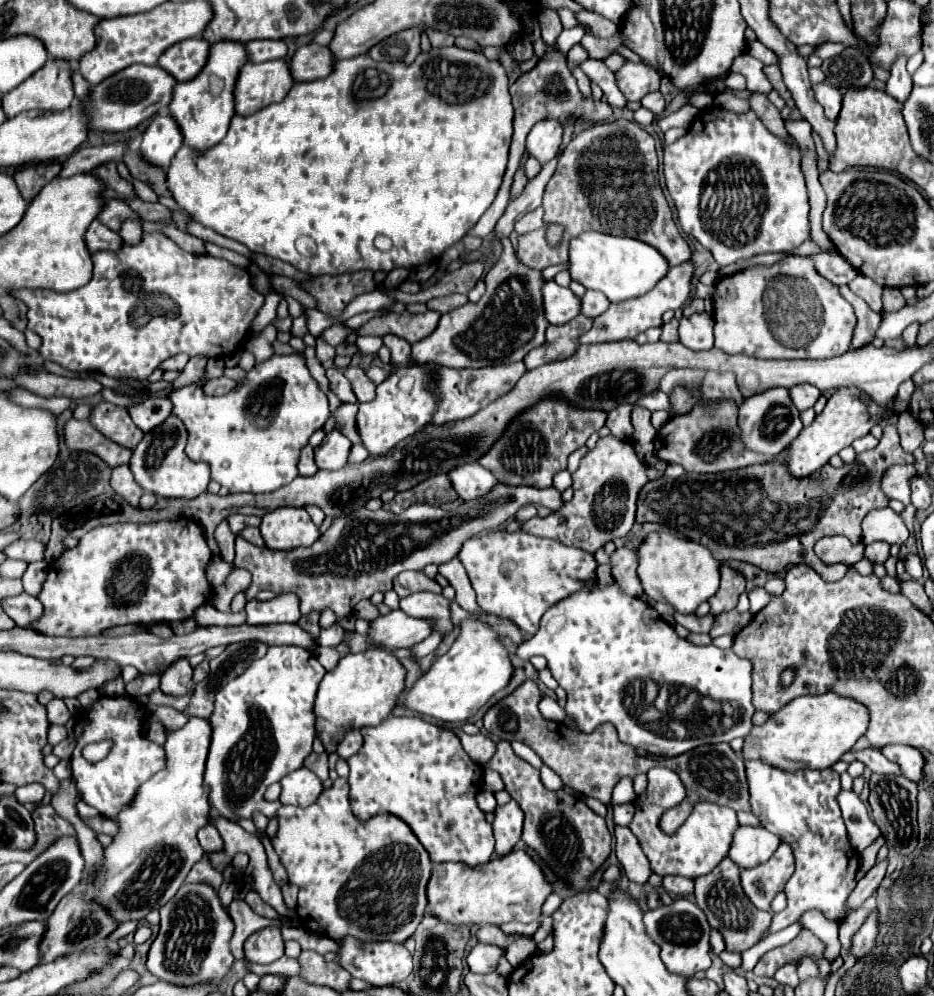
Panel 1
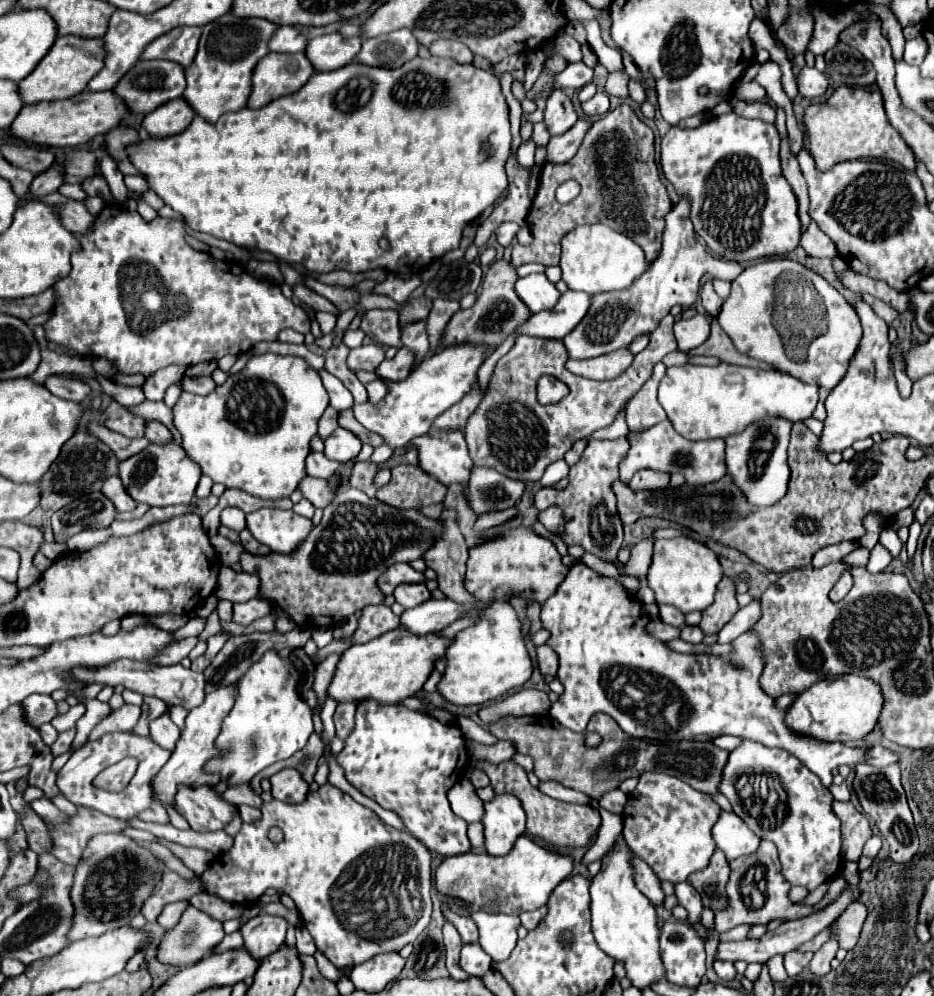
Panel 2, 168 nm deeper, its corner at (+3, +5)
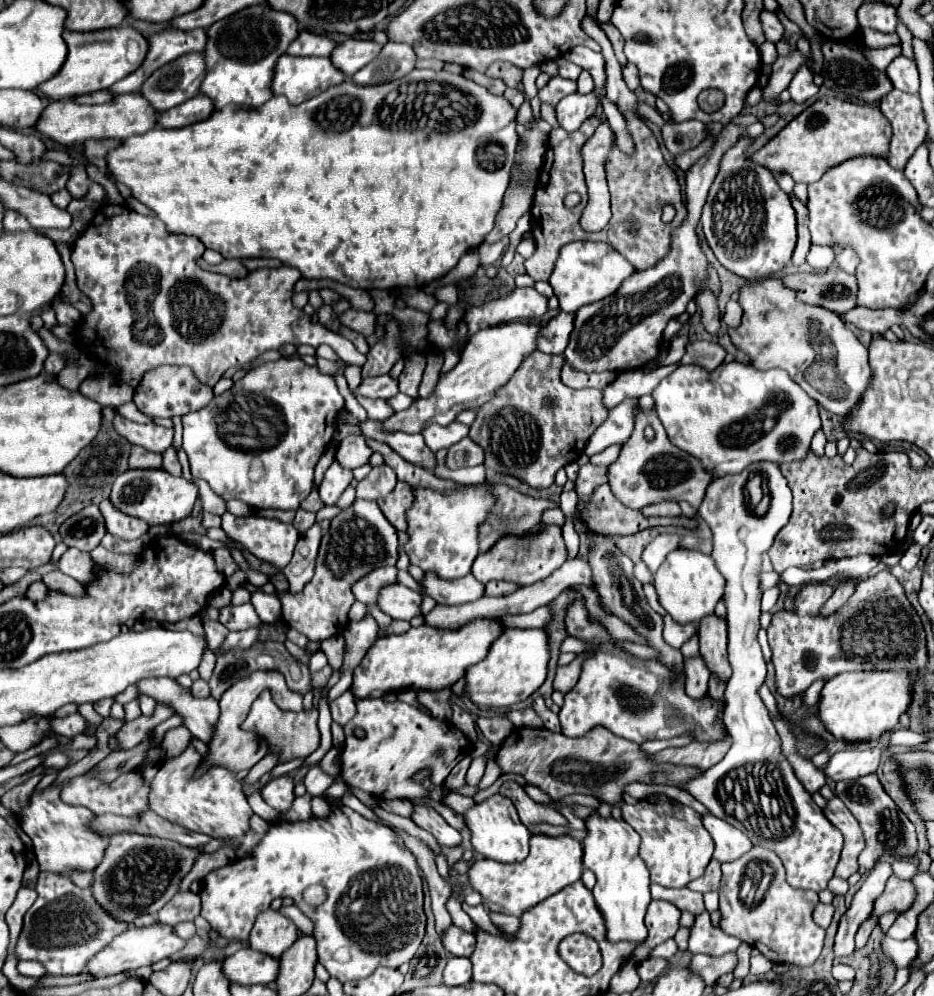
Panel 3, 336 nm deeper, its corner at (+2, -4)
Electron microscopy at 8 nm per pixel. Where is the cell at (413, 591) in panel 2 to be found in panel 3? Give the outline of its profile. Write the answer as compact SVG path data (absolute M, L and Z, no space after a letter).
M391 584L379 592L379 608L395 620L411 620L421 616L421 594L403 584Z

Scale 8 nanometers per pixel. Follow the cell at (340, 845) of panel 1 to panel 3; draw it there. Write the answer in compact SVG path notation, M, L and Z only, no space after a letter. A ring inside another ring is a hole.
M329 800L331 814L327 818L311 816L305 822L277 822L271 824L263 840L253 848L253 852L241 860L209 872L203 878L201 896L201 916L219 930L223 938L247 940L255 918L269 910L275 898L293 898L295 906L309 916L315 930L317 958L327 968L327 972L341 980L359 980L371 976L379 966L399 968L409 962L425 936L427 916L423 910L423 880L419 874L417 858L405 848L403 838L397 836L389 826L363 818L351 808L343 806L341 800ZM311 884L323 884L327 888L327 900L313 908L303 902L303 890Z

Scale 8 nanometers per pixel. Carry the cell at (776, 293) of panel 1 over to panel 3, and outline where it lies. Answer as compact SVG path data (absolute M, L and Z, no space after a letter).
M763 278L759 282L745 284L739 290L739 306L743 308L741 324L729 328L731 342L737 346L737 350L745 352L757 370L771 370L771 368L787 370L791 380L795 380L825 410L845 418L847 412L853 408L853 404L859 402L861 392L867 388L871 380L871 368L867 364L867 348L859 342L855 332L847 328L841 314L815 304L799 302L797 292L785 286L781 278Z

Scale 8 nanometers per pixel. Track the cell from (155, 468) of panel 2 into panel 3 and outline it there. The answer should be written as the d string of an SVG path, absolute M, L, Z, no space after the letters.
M147 468L147 470L125 470L113 482L113 490L109 500L125 514L137 516L145 520L149 526L157 524L173 524L187 516L191 516L195 500L197 500L197 486L183 476L173 476L163 468Z

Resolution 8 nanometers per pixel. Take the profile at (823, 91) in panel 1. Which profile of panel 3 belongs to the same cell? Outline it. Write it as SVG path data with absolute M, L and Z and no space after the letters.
M807 66L799 68L799 72L795 74L795 78L789 84L789 92L791 92L793 102L807 102L809 98L813 98L819 92L819 88L813 82L813 72Z

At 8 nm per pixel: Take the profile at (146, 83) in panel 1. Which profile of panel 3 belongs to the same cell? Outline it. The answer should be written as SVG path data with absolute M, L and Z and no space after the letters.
M203 54L183 56L173 64L165 64L163 68L155 70L145 80L139 92L157 112L165 112L197 96L203 76L205 76Z

